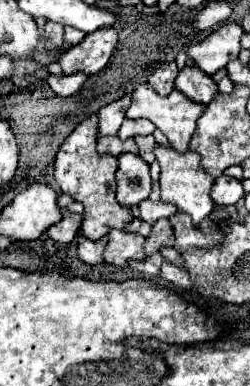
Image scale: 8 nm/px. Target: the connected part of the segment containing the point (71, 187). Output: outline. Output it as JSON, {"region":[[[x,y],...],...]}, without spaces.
{"region":[[[92,113],[86,117],[82,123],[76,125],[76,129],[64,139],[60,145],[60,151],[56,155],[56,165],[54,165],[54,179],[62,193],[68,193],[74,201],[80,201],[84,205],[84,221],[80,227],[80,235],[88,237],[90,241],[98,241],[108,231],[120,229],[128,231],[132,223],[132,213],[128,207],[120,207],[116,201],[116,183],[114,183],[114,173],[116,173],[116,157],[114,155],[100,155],[96,151],[96,115]]]}

